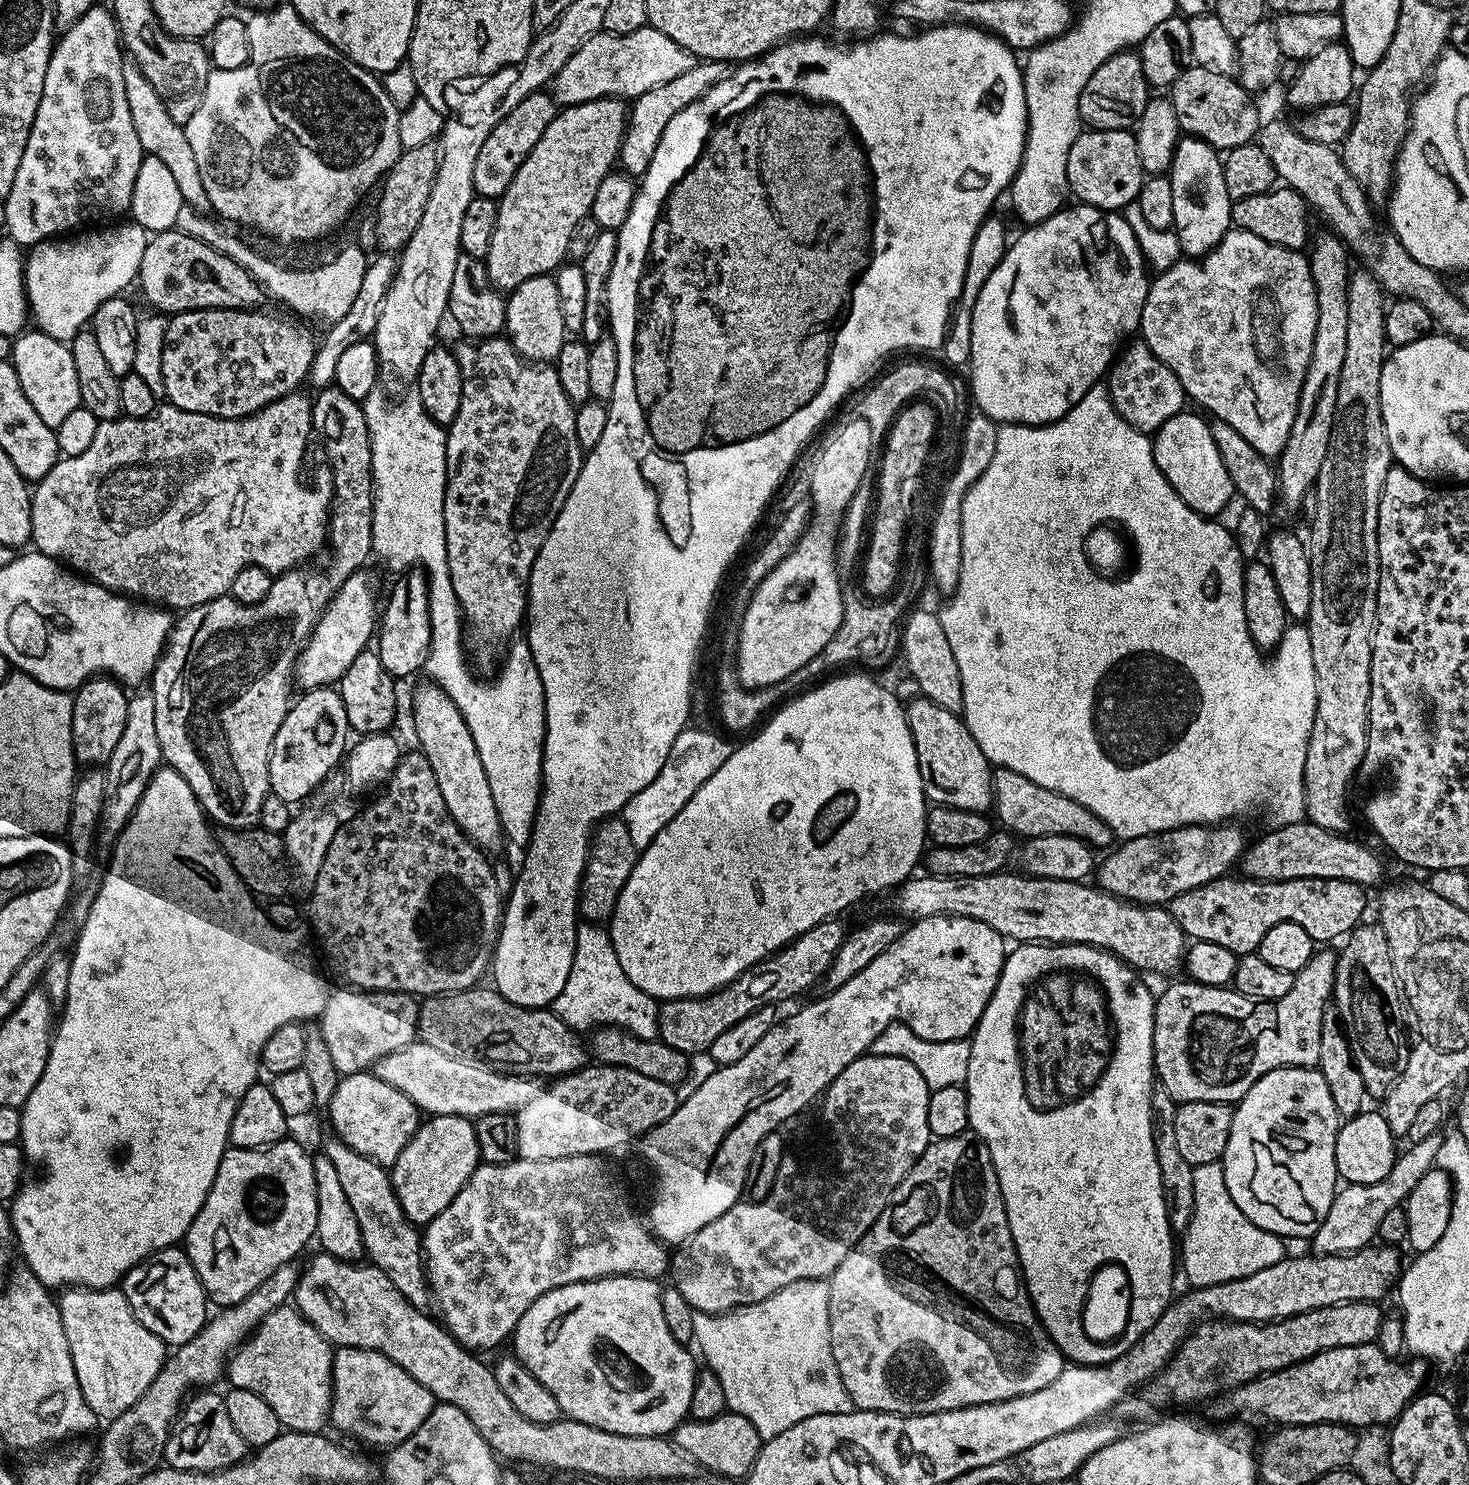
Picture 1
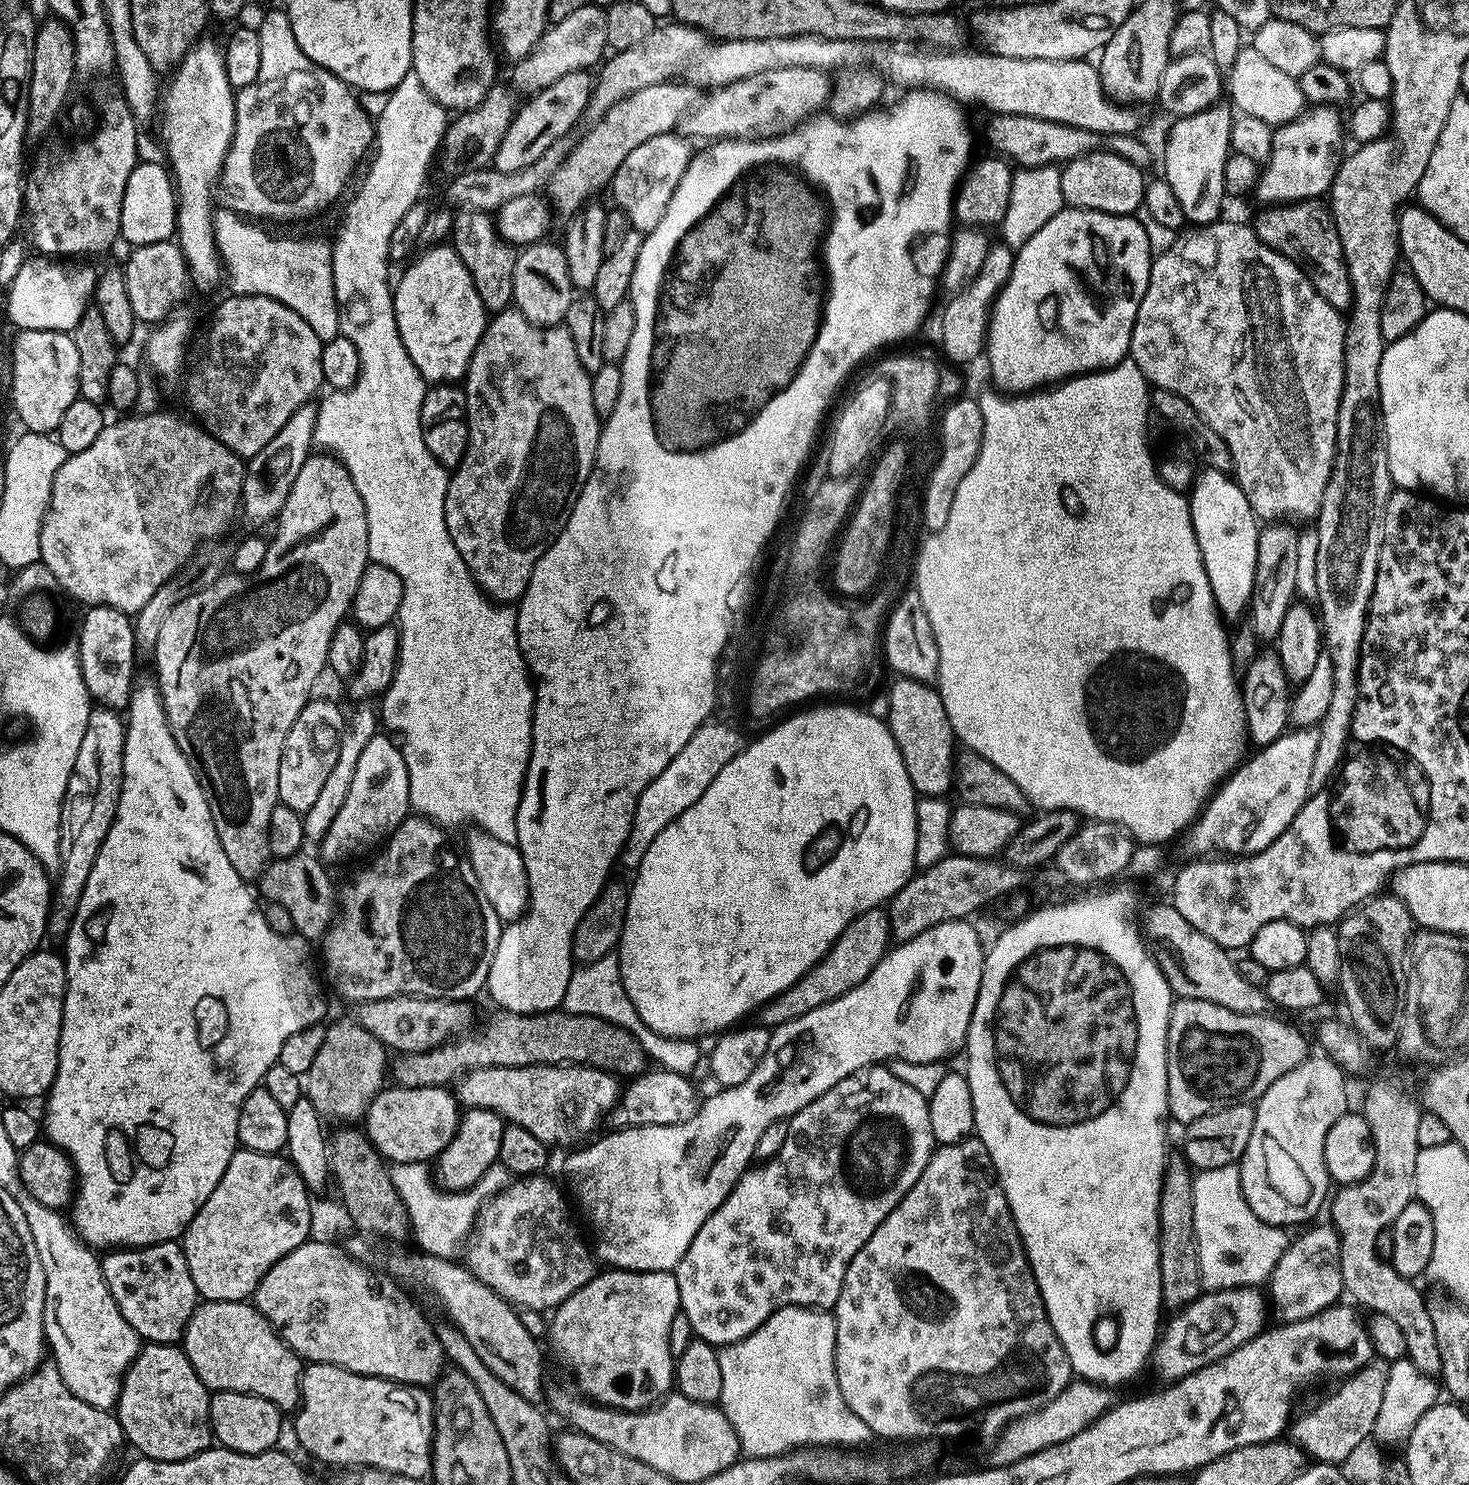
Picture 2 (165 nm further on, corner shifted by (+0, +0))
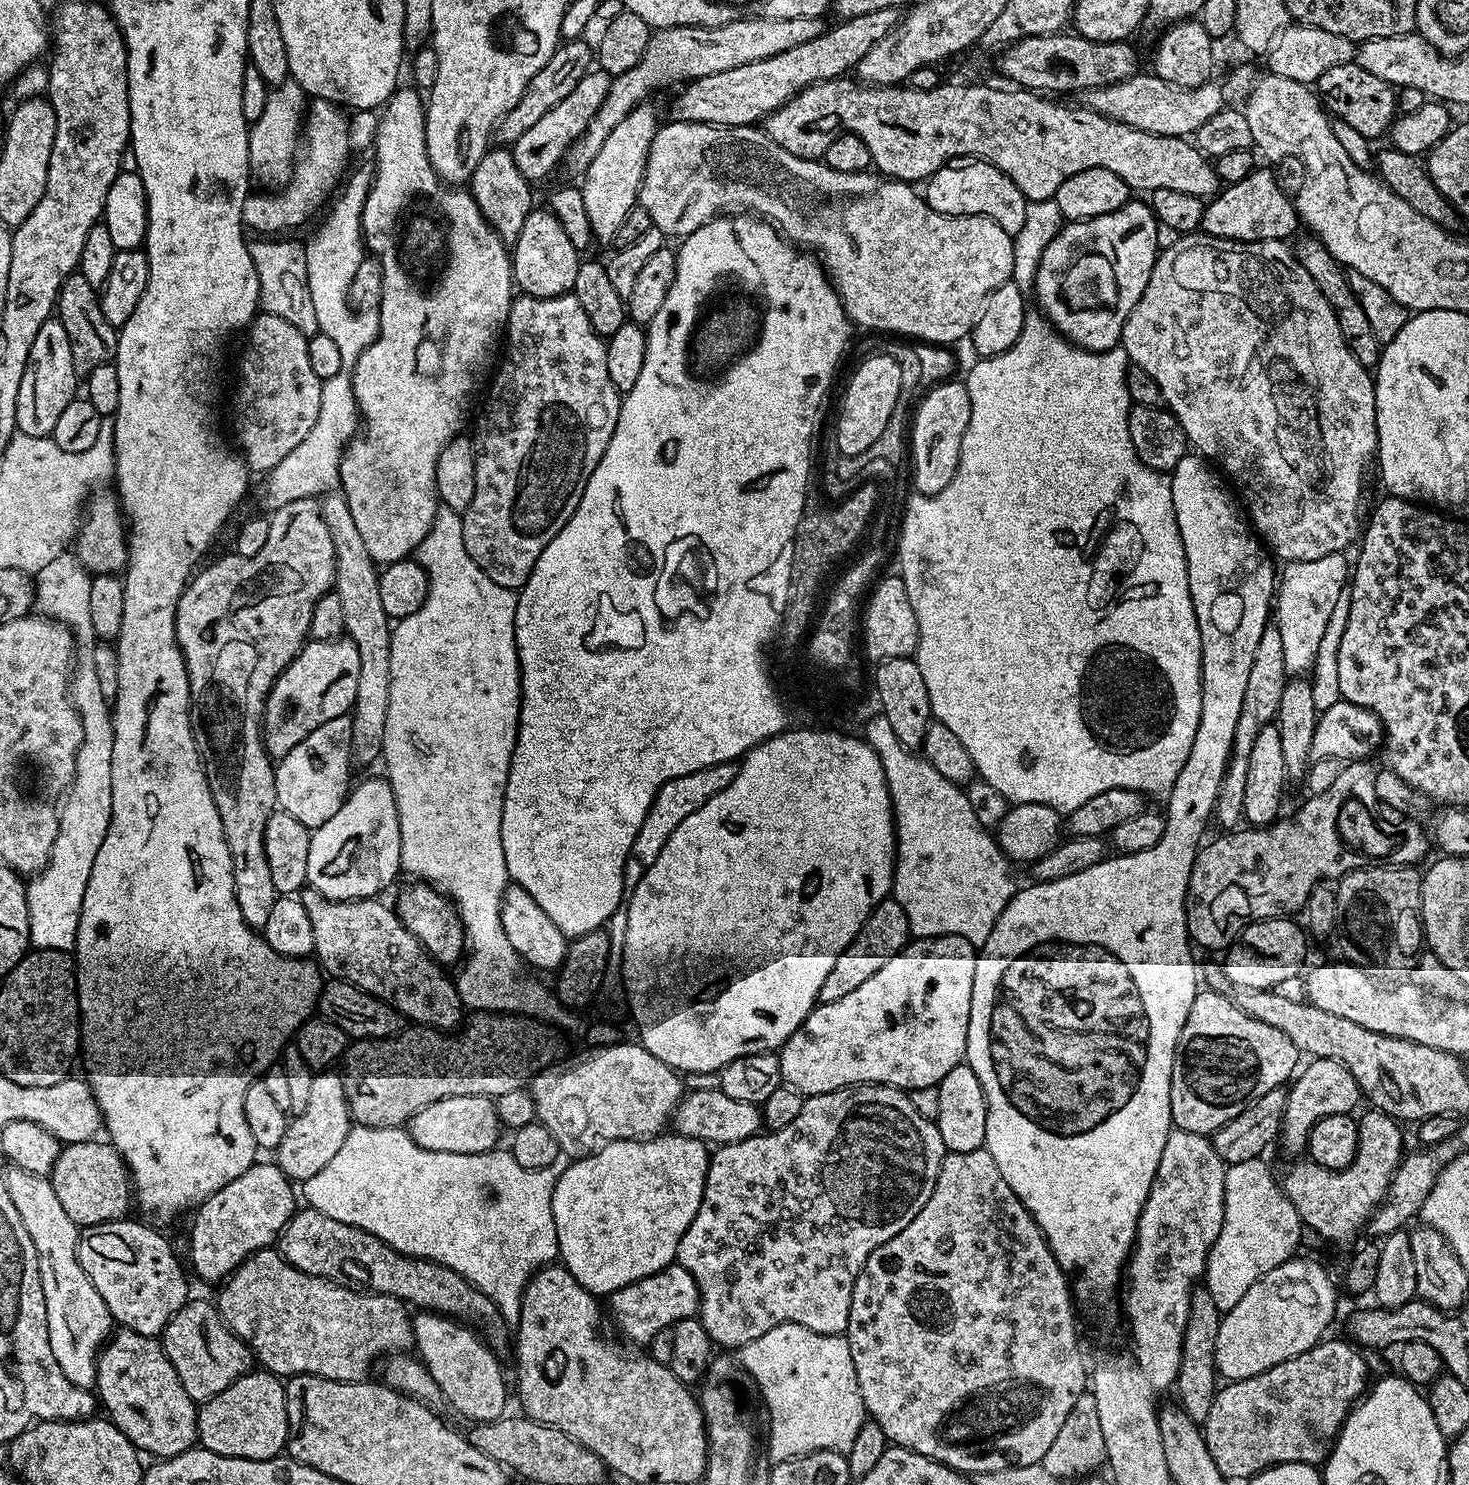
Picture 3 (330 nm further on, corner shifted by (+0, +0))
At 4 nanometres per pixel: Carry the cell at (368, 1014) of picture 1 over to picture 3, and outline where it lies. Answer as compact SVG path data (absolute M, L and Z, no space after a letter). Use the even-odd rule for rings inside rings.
M320 1070L313 1075L310 1082L310 1098L306 1102L306 1110L295 1113L288 1121L286 1134L282 1134L282 1142L274 1150L274 1162L289 1180L303 1182L314 1178L322 1166L338 1154L342 1142L346 1142L346 1134L354 1126L354 1121L344 1093L344 1077L336 1070Z

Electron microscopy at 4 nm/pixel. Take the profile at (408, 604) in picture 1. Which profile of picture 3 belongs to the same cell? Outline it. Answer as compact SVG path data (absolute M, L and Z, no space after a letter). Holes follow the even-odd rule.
M347 638L309 639L274 682L264 703L262 739L268 755L279 758L290 754L310 730L318 730L330 718L347 716L358 694L358 646Z

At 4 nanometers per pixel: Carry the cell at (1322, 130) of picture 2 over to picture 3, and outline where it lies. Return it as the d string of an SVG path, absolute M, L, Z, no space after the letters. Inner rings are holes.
M1264 166L1257 167L1242 182L1221 187L1214 198L1204 206L1204 217L1199 231L1205 236L1220 236L1223 240L1258 242L1259 240L1287 241L1298 229L1296 206L1291 195L1288 196L1276 185L1276 176L1267 172Z

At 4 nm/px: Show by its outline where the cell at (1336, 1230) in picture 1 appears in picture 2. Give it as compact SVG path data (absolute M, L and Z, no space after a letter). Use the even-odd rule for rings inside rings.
M1325 1226L1325 1228L1312 1228L1312 1229L1311 1228L1312 1227L1309 1227L1307 1230L1304 1230L1304 1231L1309 1230L1309 1232L1302 1233L1301 1236L1297 1238L1297 1240L1295 1237L1295 1239L1293 1239L1291 1243L1289 1243L1288 1249L1282 1254L1282 1258L1278 1258L1278 1266L1274 1266L1274 1270L1272 1271L1272 1279L1270 1281L1270 1287L1272 1287L1272 1296L1270 1292L1270 1304L1271 1304L1271 1307L1274 1309L1275 1315L1277 1312L1277 1314L1280 1315L1279 1319L1284 1322L1287 1322L1289 1320L1301 1320L1302 1318L1310 1318L1314 1314L1318 1314L1322 1310L1326 1310L1327 1308L1332 1307L1333 1304L1337 1303L1337 1301L1341 1299L1342 1293L1344 1292L1344 1283L1342 1282L1342 1270L1340 1269L1340 1236L1339 1234L1337 1234L1336 1229L1331 1226Z

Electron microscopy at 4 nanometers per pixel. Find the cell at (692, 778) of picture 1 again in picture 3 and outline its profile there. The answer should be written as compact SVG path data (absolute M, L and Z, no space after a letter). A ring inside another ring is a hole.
M722 762L718 766L706 766L706 770L694 770L694 774L682 774L682 778L666 782L666 786L658 790L646 818L642 818L642 830L638 830L638 838L634 838L631 859L635 863L637 860L640 866L653 864L658 854L662 854L662 846L666 846L666 838L670 838L670 834L674 834L678 825L690 818L690 814L694 814L698 806L710 802L710 798L714 798L718 790L726 790L726 786L734 782L739 769L739 763Z

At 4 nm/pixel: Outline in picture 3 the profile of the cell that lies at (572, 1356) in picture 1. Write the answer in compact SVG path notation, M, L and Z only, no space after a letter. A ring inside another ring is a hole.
M671 1263L660 1272L650 1274L638 1282L622 1286L610 1297L612 1316L625 1336L625 1341L636 1346L647 1346L658 1330L666 1330L687 1316L696 1316L700 1306L700 1291L690 1274L681 1264Z

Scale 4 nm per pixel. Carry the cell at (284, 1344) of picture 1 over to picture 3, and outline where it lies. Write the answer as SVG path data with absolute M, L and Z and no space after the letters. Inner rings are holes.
M189 1299L188 1303L170 1318L163 1330L162 1343L166 1358L170 1358L172 1369L178 1374L186 1394L193 1402L203 1402L222 1394L239 1376L245 1376L253 1367L252 1351L243 1344L220 1317L215 1303Z

